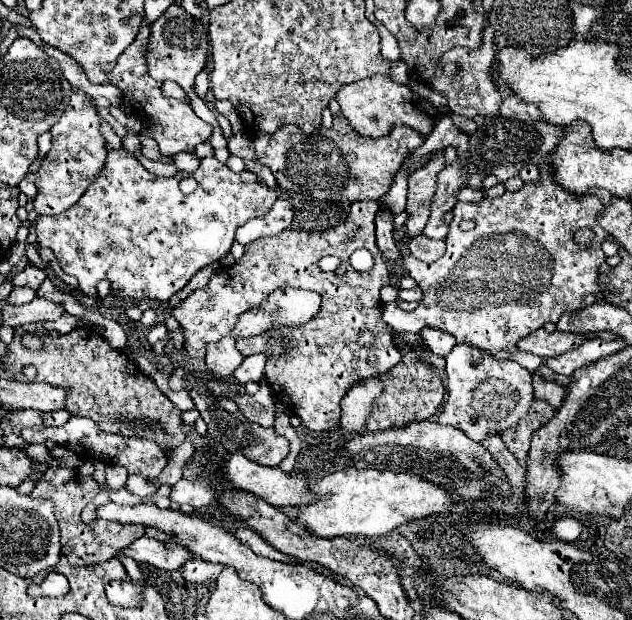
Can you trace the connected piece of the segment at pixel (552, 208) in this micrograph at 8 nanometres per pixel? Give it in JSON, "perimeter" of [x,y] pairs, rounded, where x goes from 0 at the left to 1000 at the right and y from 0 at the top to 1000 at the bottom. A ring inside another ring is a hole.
{"perimeter":[[[866,260],[853,266],[856,292],[853,298],[831,295],[821,308],[799,311],[786,321],[767,318],[761,327],[733,327],[726,324],[717,334],[717,356],[707,376],[707,405],[691,424],[669,424],[653,411],[634,411],[641,434],[663,456],[669,482],[663,495],[650,505],[634,502],[625,489],[612,489],[606,515],[625,534],[663,537],[672,527],[707,534],[723,547],[723,553],[742,553],[755,563],[818,563],[818,547],[837,540],[850,527],[859,527],[866,518],[881,521],[894,502],[913,502],[929,492],[938,492],[951,482],[951,466],[945,460],[945,434],[957,421],[951,392],[960,382],[960,373],[945,363],[945,347],[954,340],[954,327],[945,318],[913,318],[891,308],[875,292],[875,276],[866,269]],[[733,353],[752,356],[752,369],[733,373],[726,360]],[[916,369],[935,369],[935,395],[919,398],[910,392],[910,376]]]}

